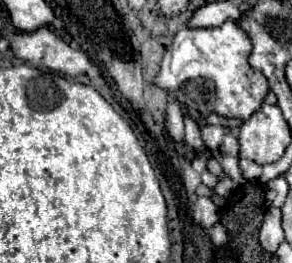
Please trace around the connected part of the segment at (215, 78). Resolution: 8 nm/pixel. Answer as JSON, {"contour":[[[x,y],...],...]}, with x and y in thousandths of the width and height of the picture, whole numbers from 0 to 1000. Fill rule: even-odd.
{"contour":[[[777,76],[743,106],[613,106],[579,167],[579,205],[565,198],[558,213],[551,274],[524,319],[558,342],[599,342],[606,373],[640,411],[702,441],[736,426],[757,441],[846,456],[873,418],[887,418],[921,342],[914,297],[846,243],[853,198],[860,160],[818,84]],[[634,327],[647,342],[620,350]]]}

